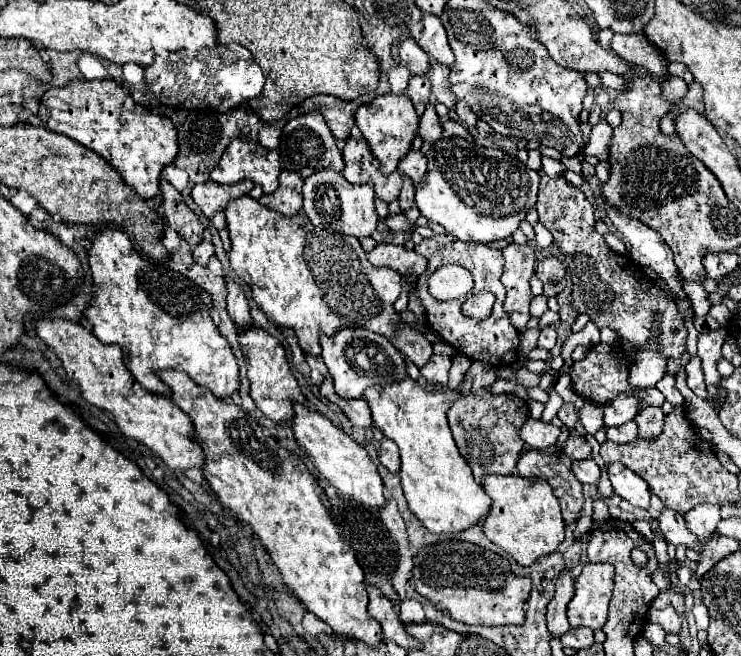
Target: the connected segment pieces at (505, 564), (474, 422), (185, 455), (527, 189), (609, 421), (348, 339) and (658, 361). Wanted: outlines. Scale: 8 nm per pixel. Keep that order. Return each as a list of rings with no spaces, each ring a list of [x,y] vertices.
[[[445,539],[425,547],[417,555],[413,569],[413,585],[417,593],[429,599],[439,611],[467,625],[523,625],[523,605],[531,591],[527,577],[517,577],[509,571],[509,561],[489,549],[459,539]]]
[[[473,361],[468,373],[473,377],[471,395],[467,395],[467,397],[459,395],[457,401],[451,405],[447,419],[449,419],[449,427],[455,437],[455,443],[459,447],[459,453],[469,463],[475,481],[479,485],[483,485],[487,475],[515,473],[515,465],[517,465],[517,459],[523,449],[523,441],[519,437],[519,427],[529,419],[529,407],[527,407],[525,399],[521,399],[513,393],[503,393],[497,397],[491,395],[491,387],[497,379],[497,375],[496,367],[491,367],[489,363]]]
[[[41,319],[35,327],[43,343],[49,345],[61,359],[67,377],[77,381],[81,397],[99,409],[107,409],[115,417],[115,423],[125,437],[147,445],[147,449],[159,455],[173,471],[187,471],[193,467],[203,469],[205,453],[193,439],[191,419],[169,397],[155,395],[139,387],[135,377],[121,361],[119,345],[105,345],[83,325],[65,319]]]
[[[443,137],[427,153],[427,177],[417,185],[415,203],[429,221],[445,227],[465,243],[491,243],[511,237],[527,211],[537,201],[537,171],[529,169],[517,157],[501,151],[479,147],[463,137]]]
[[[619,395],[619,399],[615,399],[603,407],[605,425],[617,427],[617,425],[631,421],[637,415],[637,405],[639,405],[639,401],[631,399],[631,395]]]
[[[343,329],[337,331],[335,337],[321,335],[321,347],[323,347],[321,357],[329,367],[329,373],[335,383],[335,393],[341,397],[361,399],[367,387],[373,385],[387,387],[407,377],[405,357],[391,345],[387,337],[381,337],[367,329]]]
[[[657,325],[653,329],[653,339],[651,339],[651,347],[645,347],[643,351],[635,353],[635,361],[629,367],[629,375],[631,375],[631,383],[639,385],[639,387],[655,387],[657,381],[661,381],[661,377],[665,375],[665,365],[667,359],[663,359],[657,351],[655,351],[655,335],[657,335]]]

